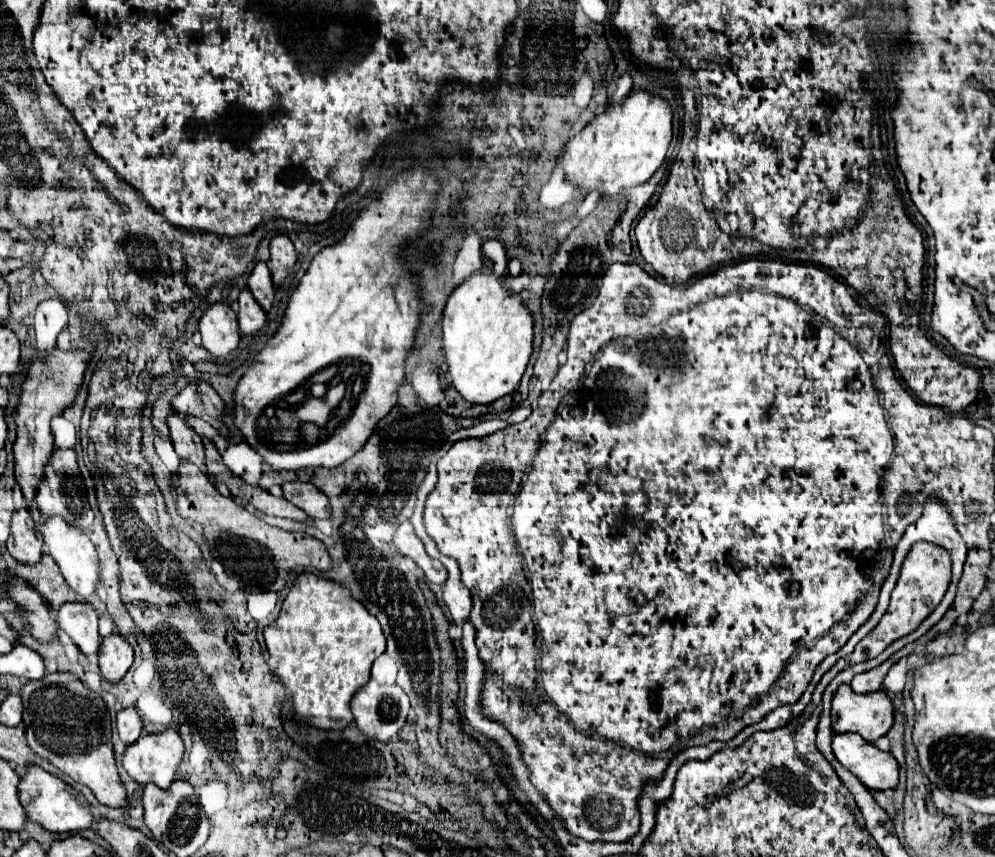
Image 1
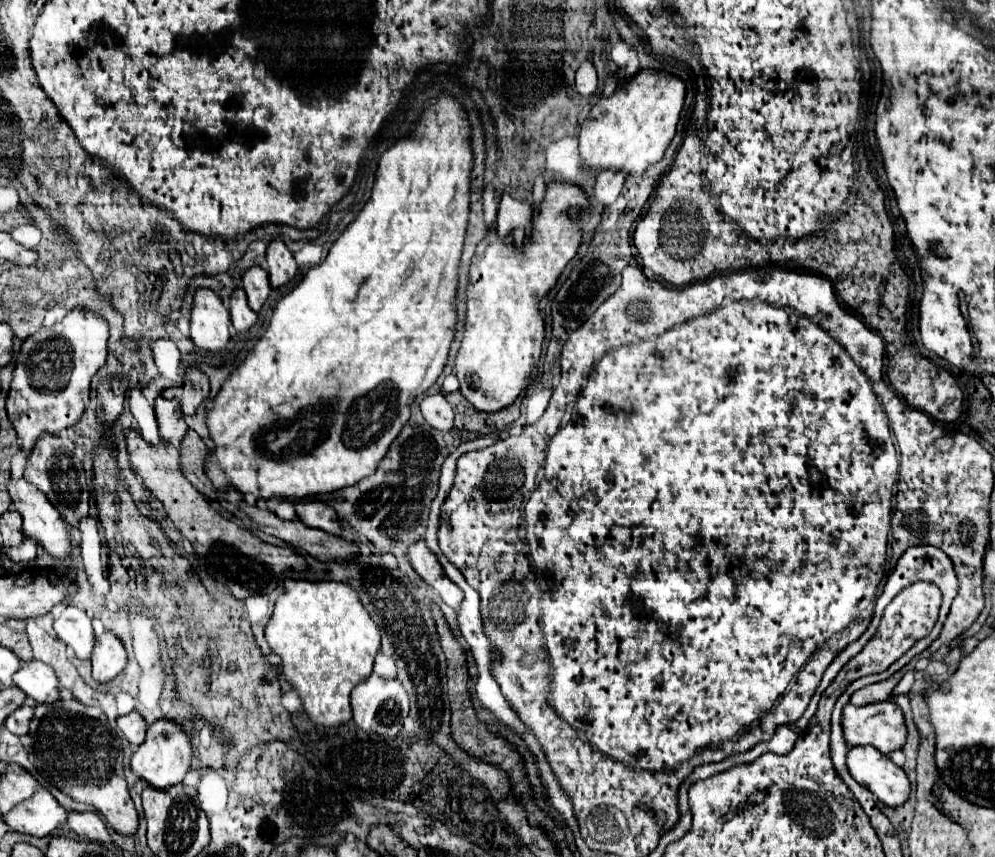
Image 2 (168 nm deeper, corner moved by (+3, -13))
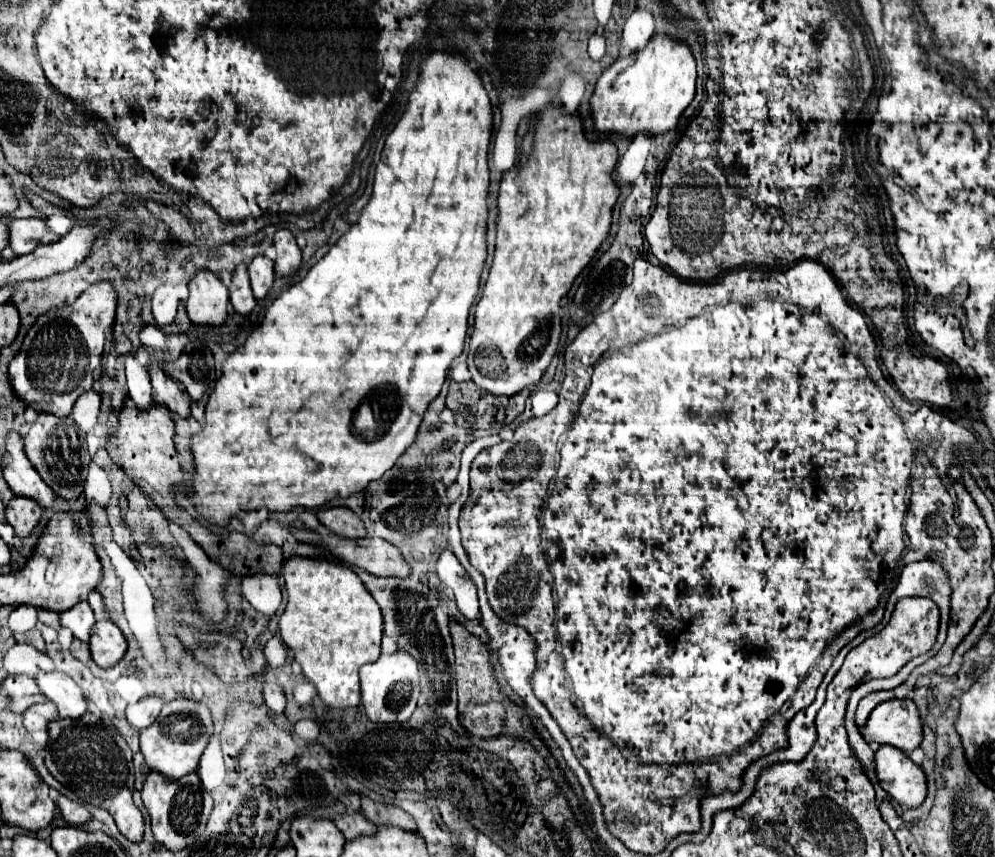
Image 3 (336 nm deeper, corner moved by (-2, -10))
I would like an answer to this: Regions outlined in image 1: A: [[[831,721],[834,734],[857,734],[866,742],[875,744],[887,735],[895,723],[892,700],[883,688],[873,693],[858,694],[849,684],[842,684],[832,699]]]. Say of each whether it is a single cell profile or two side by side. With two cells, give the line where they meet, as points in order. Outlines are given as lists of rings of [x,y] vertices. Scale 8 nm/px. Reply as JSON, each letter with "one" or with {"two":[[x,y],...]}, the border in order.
{"A":"one"}

